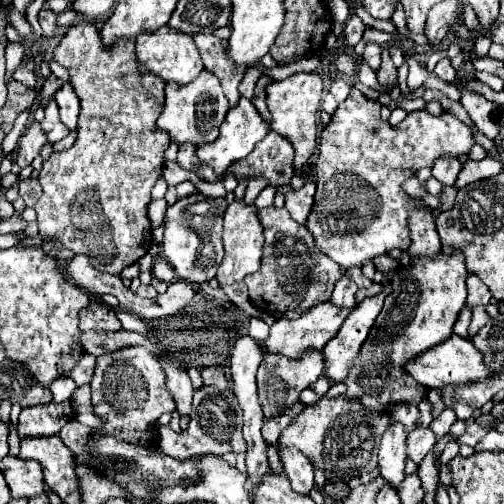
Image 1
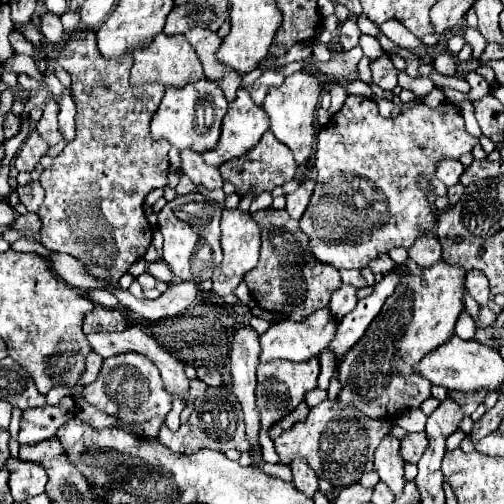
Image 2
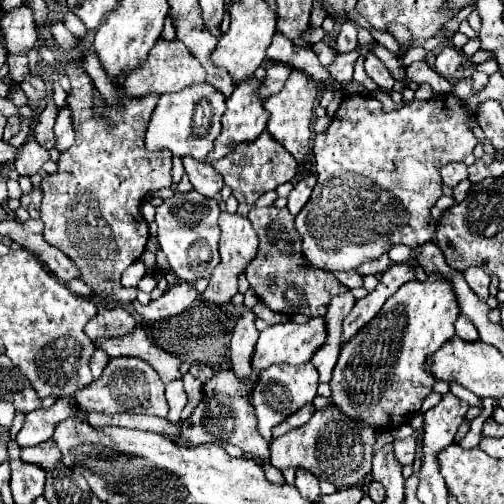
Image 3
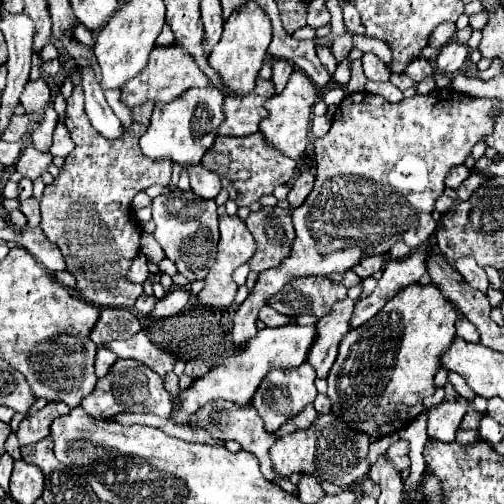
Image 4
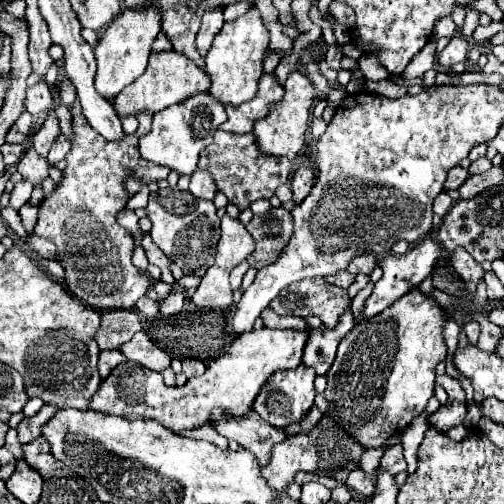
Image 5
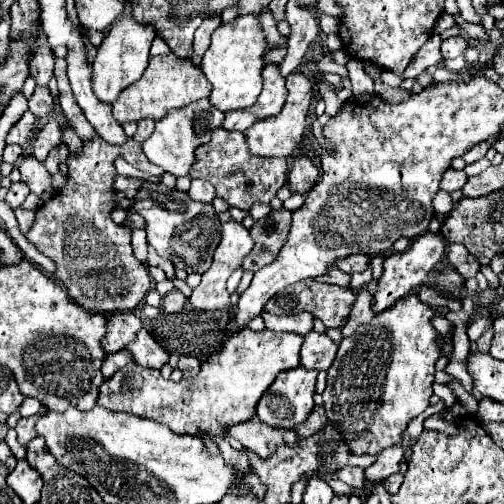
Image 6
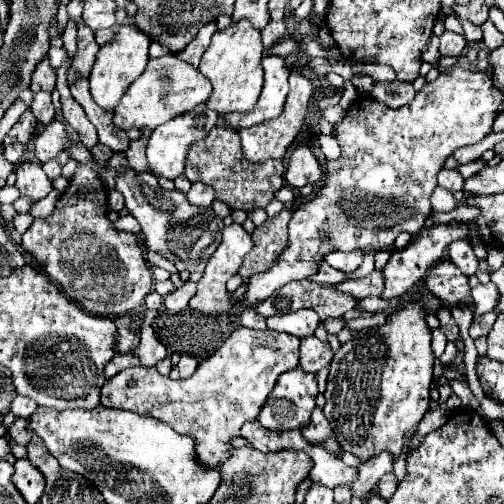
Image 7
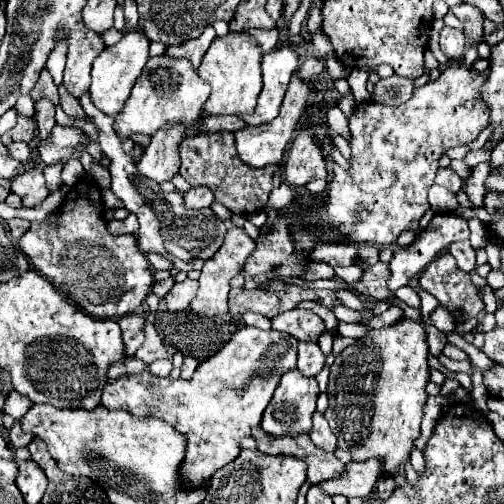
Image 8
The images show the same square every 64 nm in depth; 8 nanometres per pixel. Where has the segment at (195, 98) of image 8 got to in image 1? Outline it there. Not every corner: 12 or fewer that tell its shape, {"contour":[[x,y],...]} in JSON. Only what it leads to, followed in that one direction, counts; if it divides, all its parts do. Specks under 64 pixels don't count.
{"contour":[[168,28],[140,32],[140,68],[188,84],[204,68],[194,38]]}

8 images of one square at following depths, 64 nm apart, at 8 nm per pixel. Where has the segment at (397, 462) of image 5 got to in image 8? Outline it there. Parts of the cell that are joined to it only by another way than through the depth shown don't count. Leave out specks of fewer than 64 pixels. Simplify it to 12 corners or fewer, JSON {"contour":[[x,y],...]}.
{"contour":[[382,460],[348,464],[342,478],[322,482],[330,496],[366,498],[382,476]]}

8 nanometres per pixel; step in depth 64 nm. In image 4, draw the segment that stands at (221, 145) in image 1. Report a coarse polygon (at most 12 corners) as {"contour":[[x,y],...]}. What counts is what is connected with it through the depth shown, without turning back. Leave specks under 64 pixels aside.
{"contour":[[256,80],[254,98],[226,96],[220,136],[250,136],[268,116],[270,80]]}

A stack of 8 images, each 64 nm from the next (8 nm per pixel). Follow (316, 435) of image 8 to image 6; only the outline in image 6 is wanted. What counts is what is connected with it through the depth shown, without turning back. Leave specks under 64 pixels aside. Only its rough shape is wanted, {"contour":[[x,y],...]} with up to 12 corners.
{"contour":[[314,406],[304,424],[292,428],[308,438],[326,424],[324,408]]}

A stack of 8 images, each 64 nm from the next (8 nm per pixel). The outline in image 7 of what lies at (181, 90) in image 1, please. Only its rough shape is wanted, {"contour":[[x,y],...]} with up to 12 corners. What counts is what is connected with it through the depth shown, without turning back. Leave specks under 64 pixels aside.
{"contour":[[198,104],[156,128],[146,156],[154,176],[184,172],[188,148],[208,136],[218,112]]}

